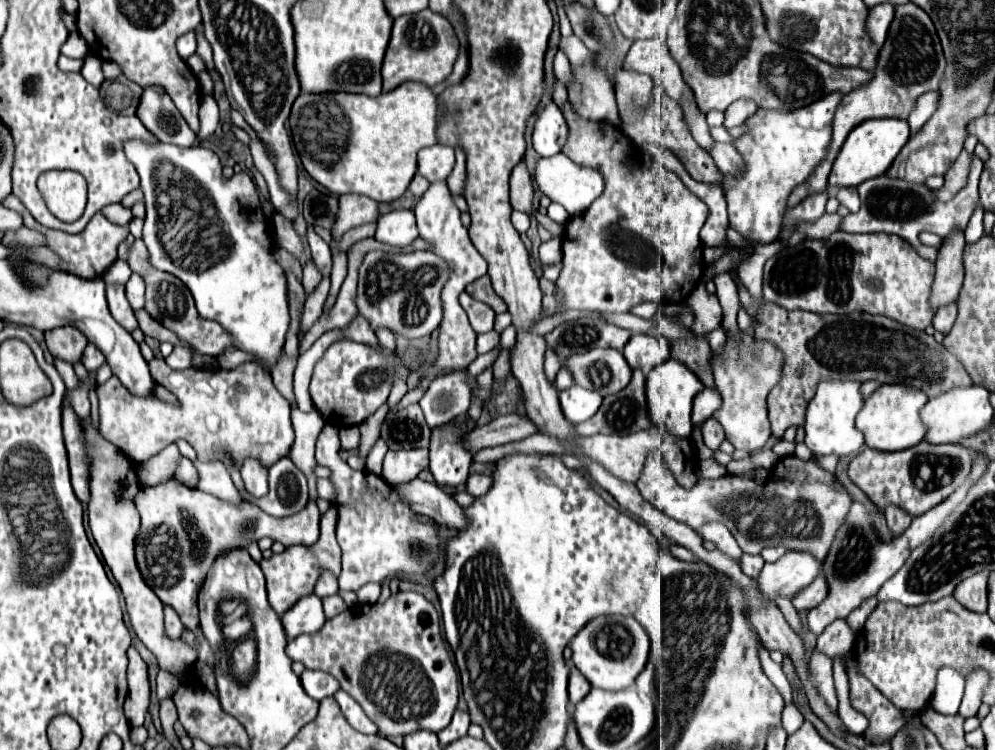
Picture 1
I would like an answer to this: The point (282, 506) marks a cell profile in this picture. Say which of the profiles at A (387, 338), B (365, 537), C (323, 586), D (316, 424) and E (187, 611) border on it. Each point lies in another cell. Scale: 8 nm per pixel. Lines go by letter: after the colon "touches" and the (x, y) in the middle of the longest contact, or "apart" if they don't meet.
A: apart
B: apart
C: apart
D: touches (303, 474)
E: touches (280, 516)

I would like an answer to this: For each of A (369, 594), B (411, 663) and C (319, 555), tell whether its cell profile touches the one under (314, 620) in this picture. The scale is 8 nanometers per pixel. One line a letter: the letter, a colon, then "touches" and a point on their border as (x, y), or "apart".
A: apart
B: touches (307, 633)
C: touches (296, 602)

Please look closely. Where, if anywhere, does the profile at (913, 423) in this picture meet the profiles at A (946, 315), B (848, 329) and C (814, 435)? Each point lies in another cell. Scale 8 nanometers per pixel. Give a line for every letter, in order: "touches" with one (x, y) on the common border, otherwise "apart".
A: apart
B: touches (908, 385)
C: touches (856, 427)

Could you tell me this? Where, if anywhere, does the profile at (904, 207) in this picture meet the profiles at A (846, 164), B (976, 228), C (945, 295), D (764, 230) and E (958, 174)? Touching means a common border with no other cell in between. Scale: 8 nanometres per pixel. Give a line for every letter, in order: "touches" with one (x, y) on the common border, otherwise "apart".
A: touches (870, 178)
B: touches (970, 218)
C: touches (954, 232)
D: apart
E: touches (959, 189)

